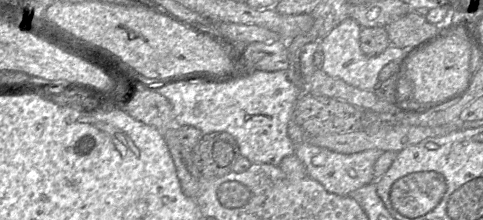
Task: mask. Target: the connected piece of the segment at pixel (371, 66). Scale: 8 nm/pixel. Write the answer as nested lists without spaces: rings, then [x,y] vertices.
[[[347,18],[334,28],[326,37],[321,39],[322,51],[324,53],[324,62],[321,69],[328,75],[341,79],[356,88],[362,90],[374,90],[379,83],[379,74],[381,70],[392,61],[402,61],[410,53],[412,46],[405,49],[390,45],[383,53],[376,56],[369,56],[363,52],[360,45],[360,35],[362,30],[363,28],[359,22],[352,18]]]

